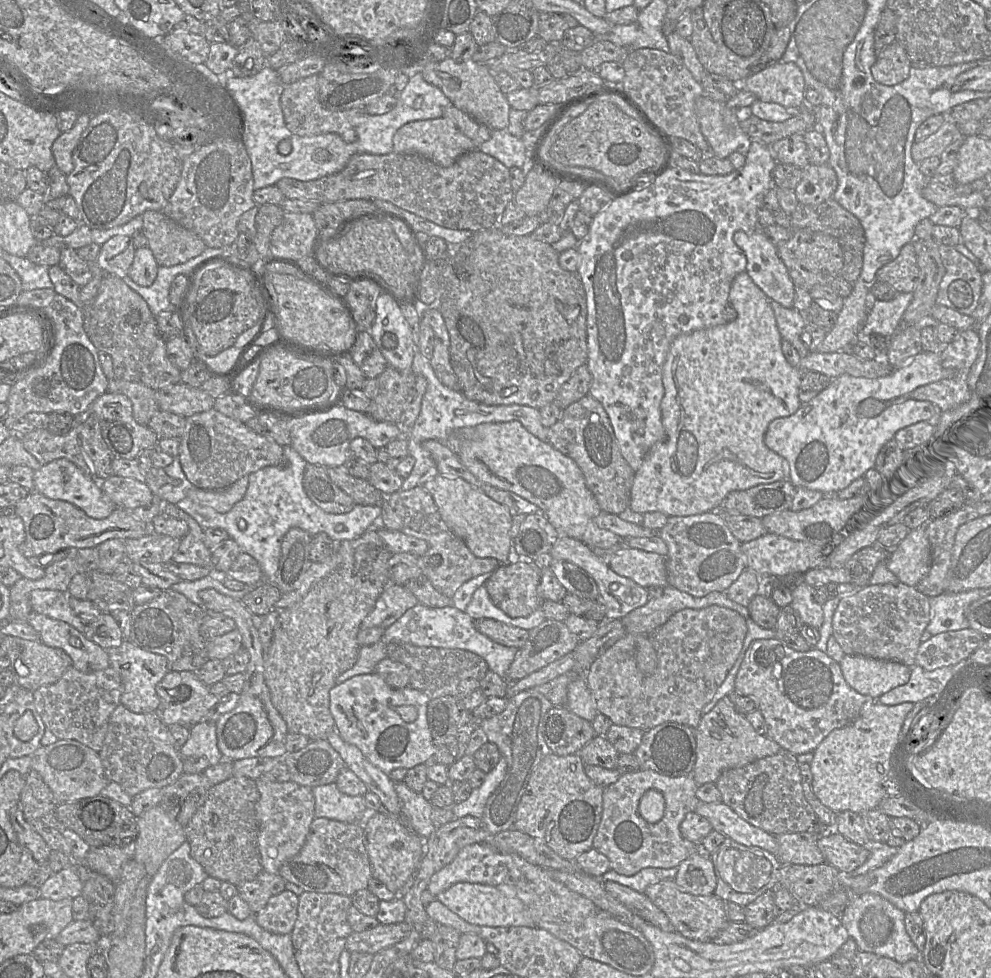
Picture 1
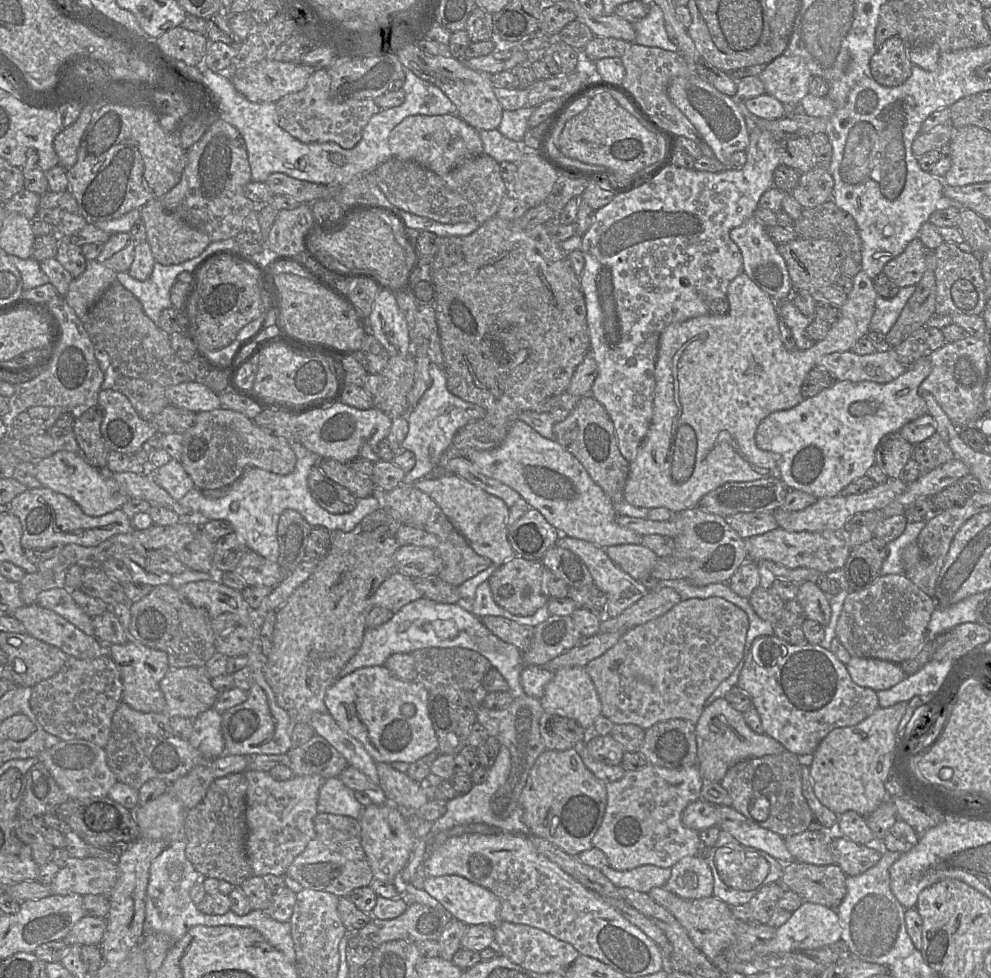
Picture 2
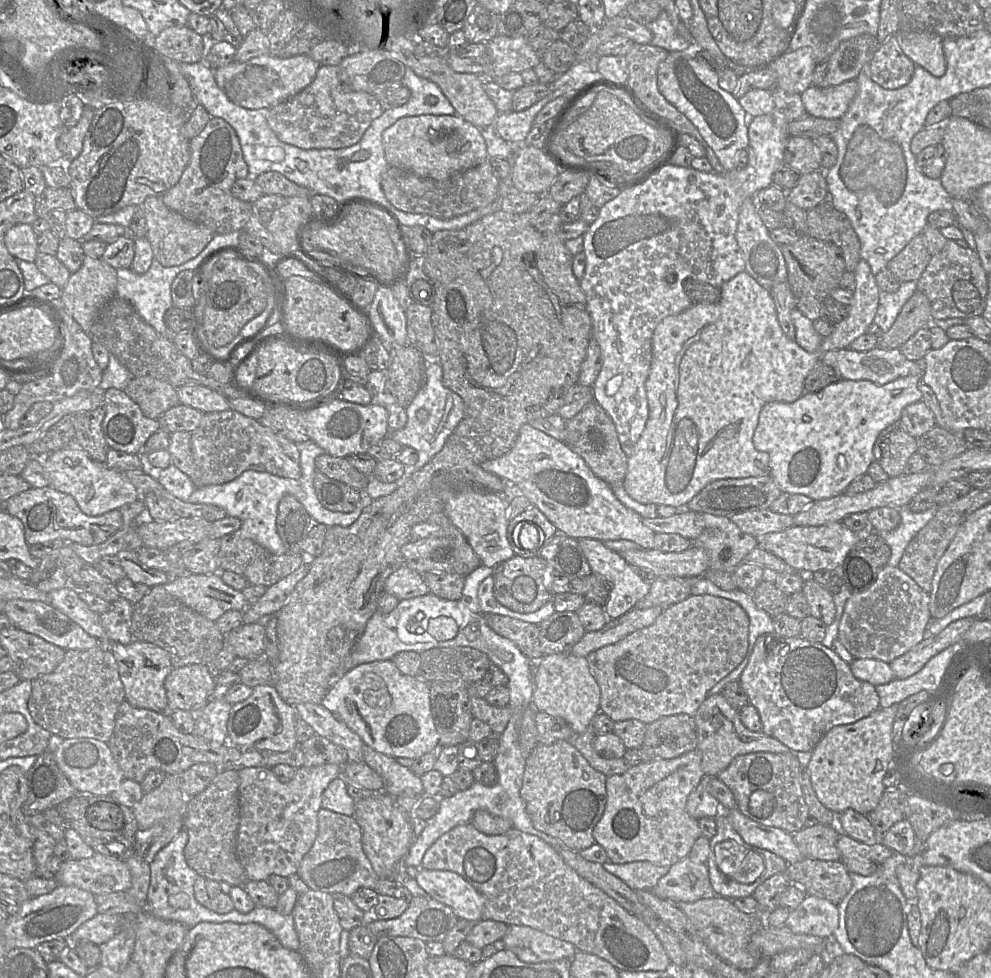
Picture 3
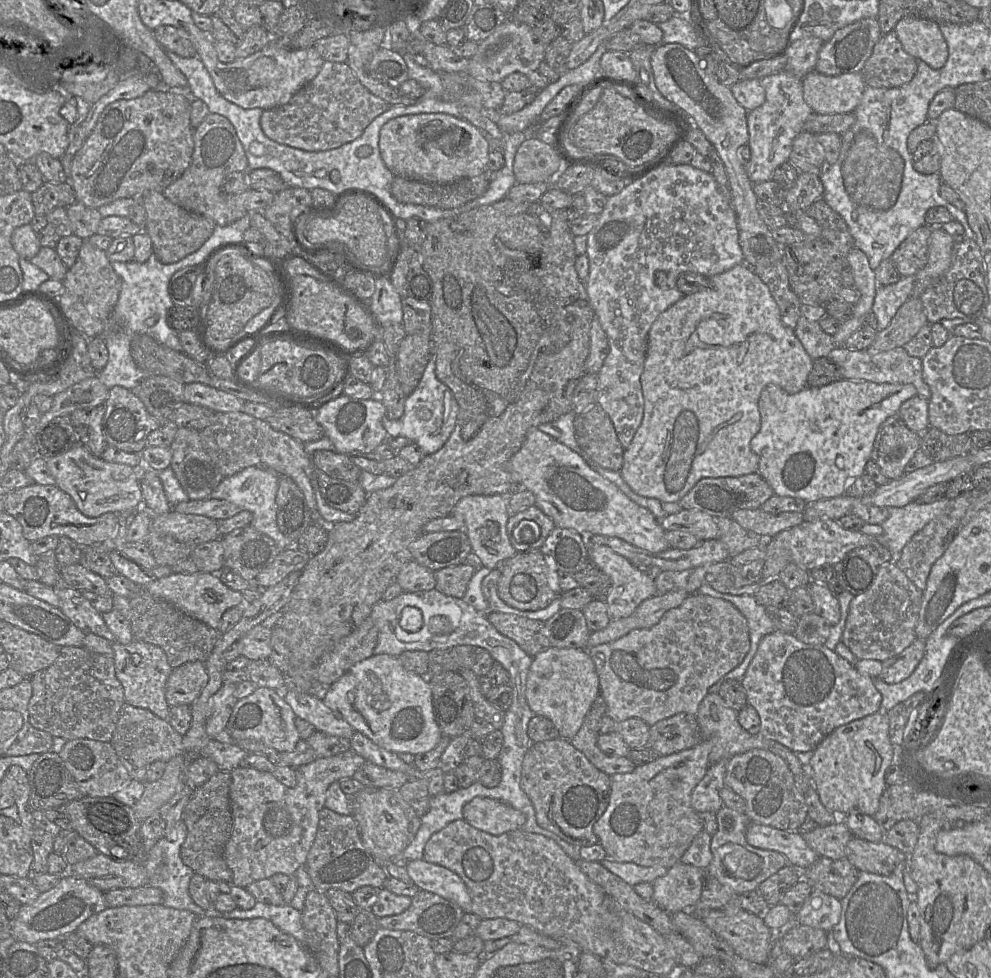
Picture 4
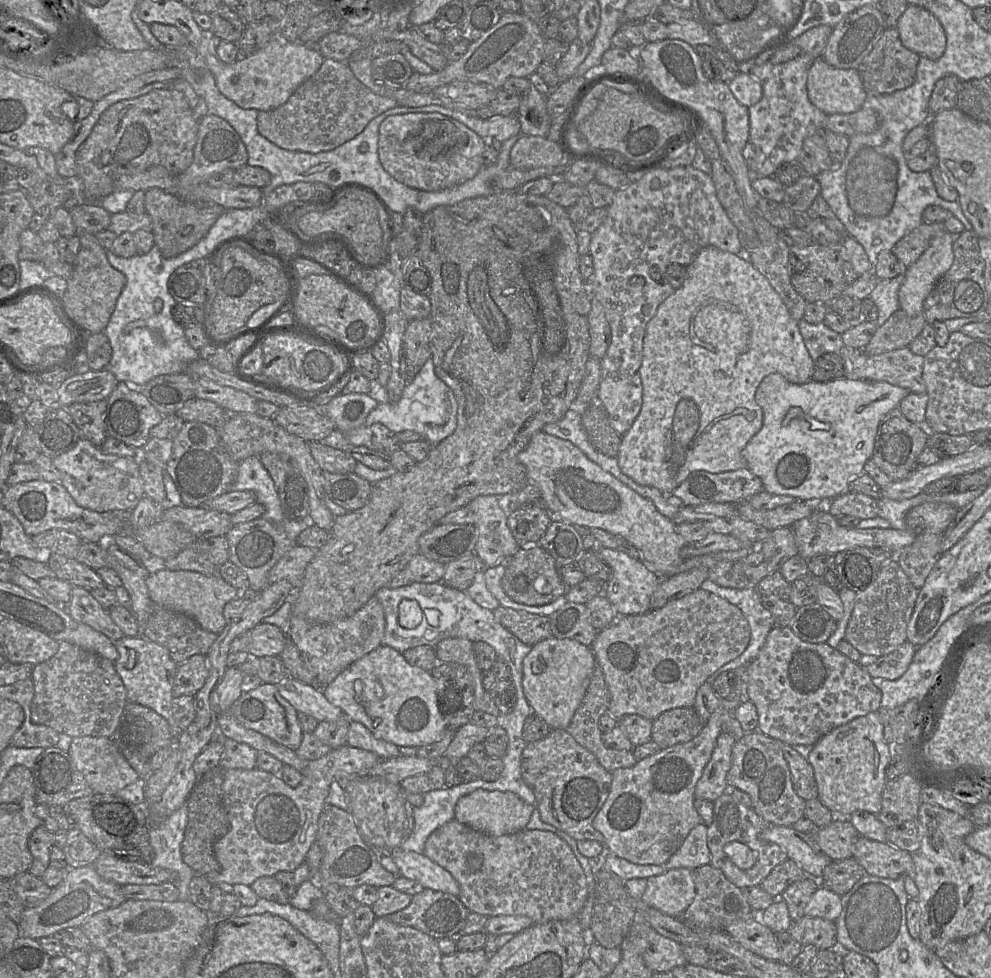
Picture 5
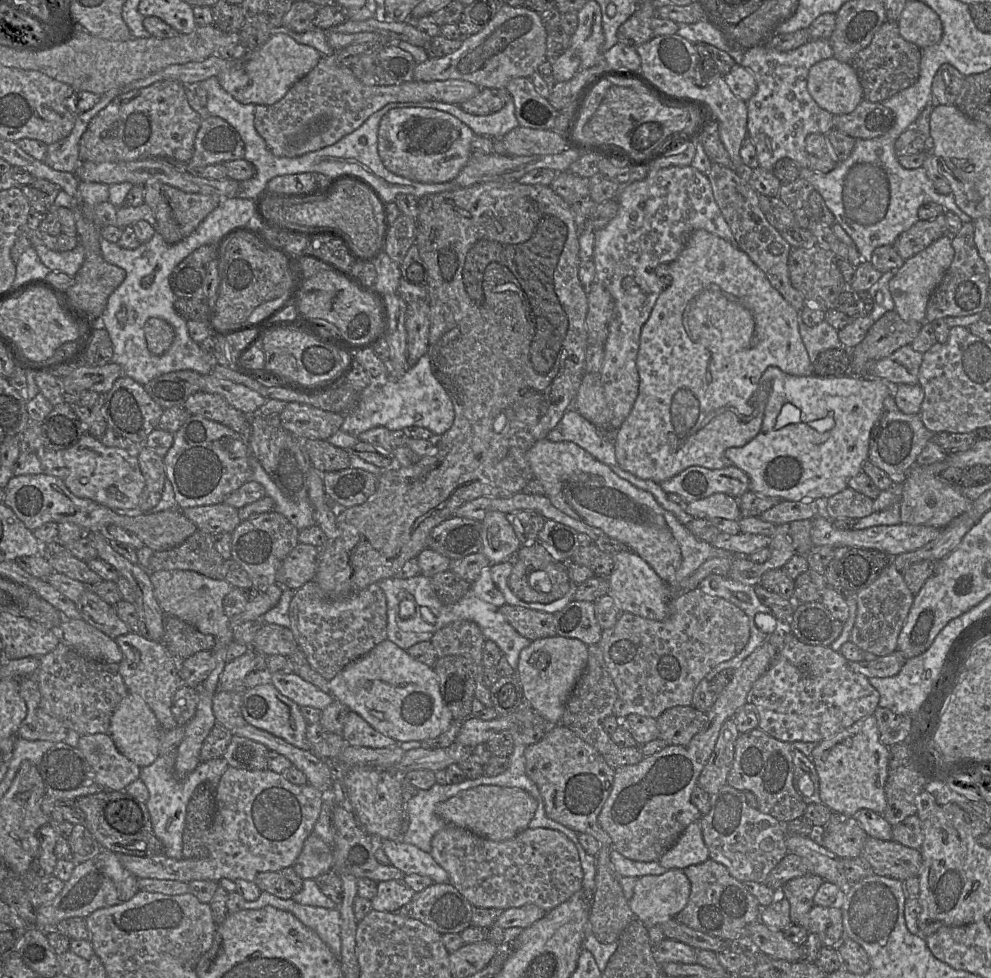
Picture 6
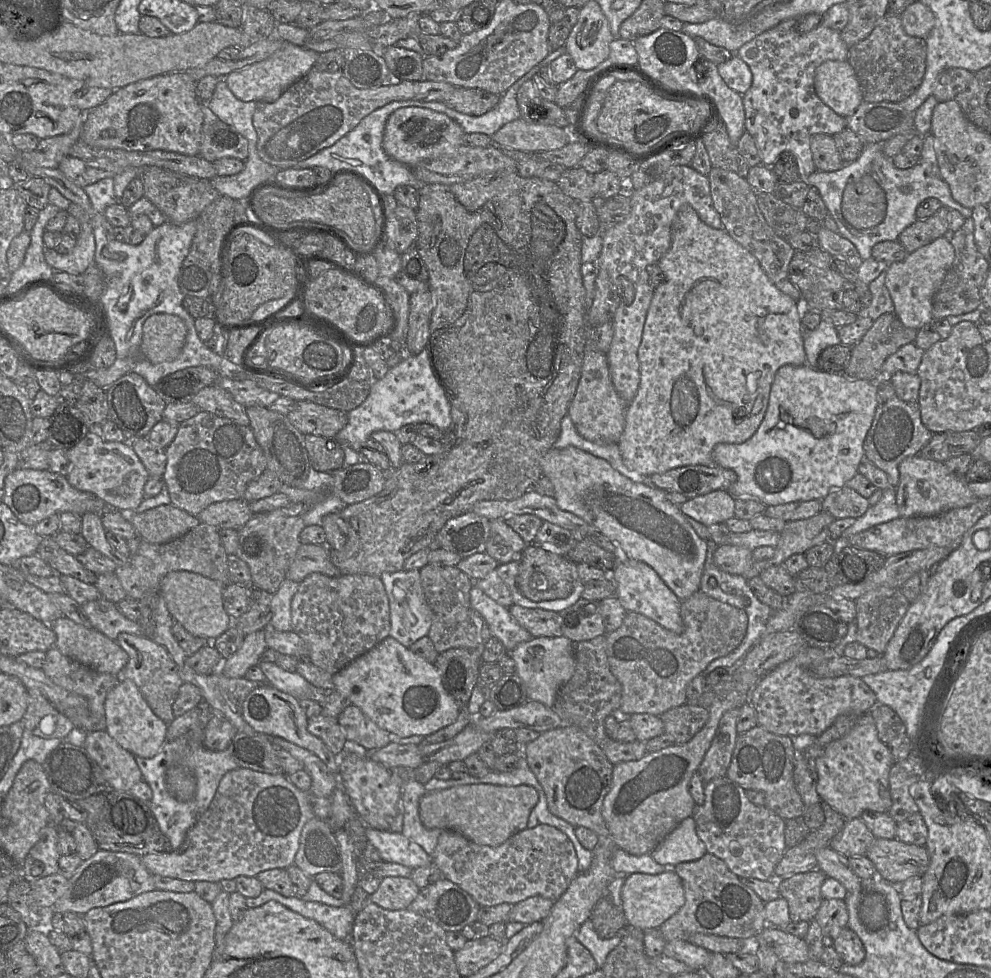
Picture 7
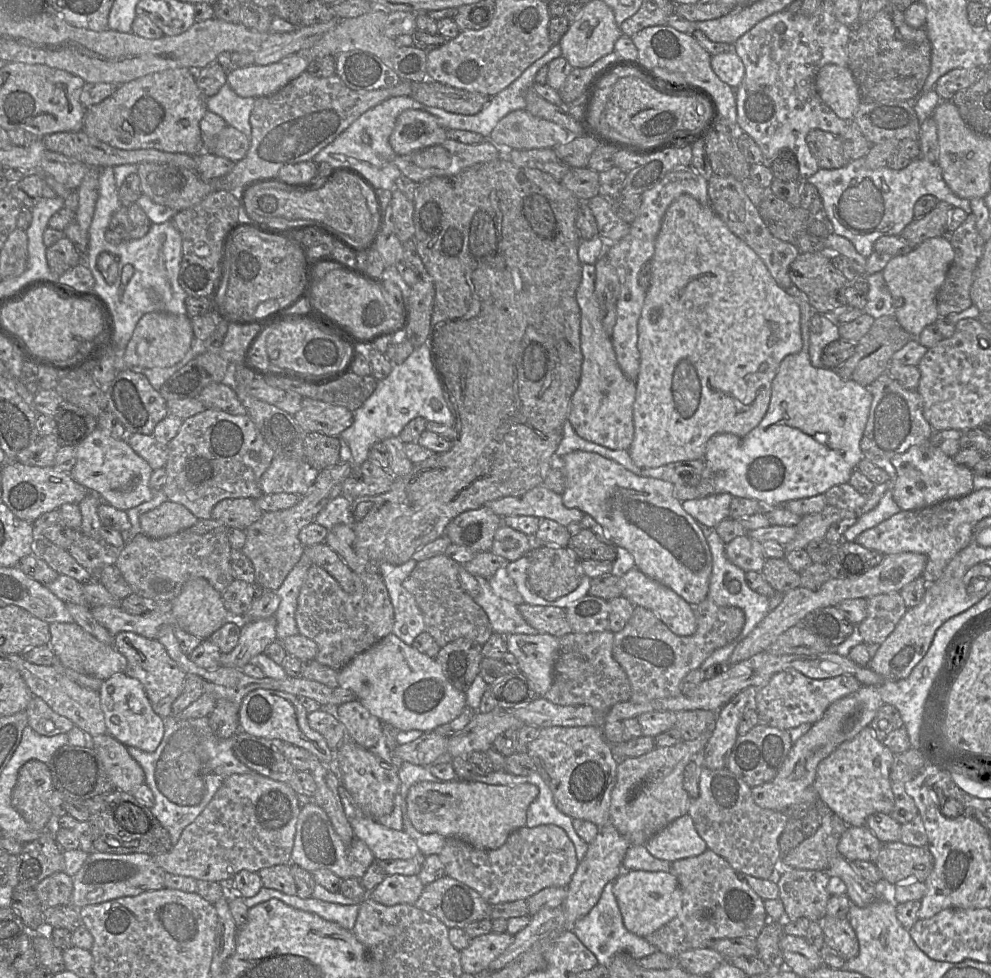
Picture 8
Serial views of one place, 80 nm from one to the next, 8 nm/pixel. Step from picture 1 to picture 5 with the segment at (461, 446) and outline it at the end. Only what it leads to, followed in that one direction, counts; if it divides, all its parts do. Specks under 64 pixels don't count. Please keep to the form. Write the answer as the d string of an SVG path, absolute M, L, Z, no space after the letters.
M538 431L532 436L527 447L518 454L518 460L526 467L529 482L541 490L541 502L552 515L552 520L560 519L574 526L598 528L621 536L639 551L645 566L659 577L667 578L679 573L679 567L685 561L681 557L681 550L687 543L676 532L674 522L662 515L650 499L639 495L603 470L573 443Z

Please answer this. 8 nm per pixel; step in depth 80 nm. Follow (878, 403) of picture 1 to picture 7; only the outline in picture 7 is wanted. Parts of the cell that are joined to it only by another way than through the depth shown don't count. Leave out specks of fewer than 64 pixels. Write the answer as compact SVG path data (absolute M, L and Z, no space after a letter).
M808 364L802 366L784 365L778 369L772 382L769 404L762 423L751 438L740 444L719 443L712 452L714 465L731 469L737 475L736 482L729 488L735 498L754 497L767 506L786 504L790 502L822 500L831 491L845 486L847 481L858 473L858 466L864 457L863 444L871 427L877 406L878 381L850 379L843 373L827 373Z

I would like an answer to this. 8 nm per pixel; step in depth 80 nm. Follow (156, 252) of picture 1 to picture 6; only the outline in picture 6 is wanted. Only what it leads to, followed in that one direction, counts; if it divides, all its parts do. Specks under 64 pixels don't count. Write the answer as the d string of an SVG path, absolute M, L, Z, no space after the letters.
M161 182L144 185L144 203L152 209L156 218L156 232L168 244L176 244L188 237L222 200L218 196L187 193Z

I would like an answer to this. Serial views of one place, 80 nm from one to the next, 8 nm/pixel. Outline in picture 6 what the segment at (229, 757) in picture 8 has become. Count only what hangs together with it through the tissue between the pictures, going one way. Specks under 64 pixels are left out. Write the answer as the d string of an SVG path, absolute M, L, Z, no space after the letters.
M177 751L159 755L149 766L142 767L140 779L149 791L149 799L145 803L153 827L154 834L164 846L164 854L177 860L183 859L183 832L188 803L195 789L202 783L210 783L217 787L220 778L228 769L229 765L224 757L200 762L193 772L186 777L178 777L175 773Z

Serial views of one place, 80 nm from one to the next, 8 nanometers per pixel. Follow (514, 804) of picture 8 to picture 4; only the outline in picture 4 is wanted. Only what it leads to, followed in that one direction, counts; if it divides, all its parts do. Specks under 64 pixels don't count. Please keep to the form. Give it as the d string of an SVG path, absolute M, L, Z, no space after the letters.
M475 797L463 808L463 819L474 828L492 835L522 829L526 816L492 798Z

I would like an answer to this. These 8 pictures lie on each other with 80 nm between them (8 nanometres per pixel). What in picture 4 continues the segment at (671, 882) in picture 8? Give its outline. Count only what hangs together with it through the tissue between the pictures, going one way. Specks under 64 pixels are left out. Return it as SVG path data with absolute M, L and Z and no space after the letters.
M678 862L652 883L651 901L669 914L689 911L701 897L704 880L705 870Z

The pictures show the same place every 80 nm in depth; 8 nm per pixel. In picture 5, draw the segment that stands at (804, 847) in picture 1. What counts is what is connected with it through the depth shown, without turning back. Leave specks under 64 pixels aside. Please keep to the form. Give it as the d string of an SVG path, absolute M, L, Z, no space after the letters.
M832 821L812 834L820 850L832 860L851 858L859 833L851 821Z

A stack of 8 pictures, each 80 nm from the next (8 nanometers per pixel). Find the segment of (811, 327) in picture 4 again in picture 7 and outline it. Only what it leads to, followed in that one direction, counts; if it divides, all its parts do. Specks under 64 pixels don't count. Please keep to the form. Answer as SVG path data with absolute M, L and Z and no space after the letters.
M829 314L826 315L826 318L822 318L818 327L813 330L803 328L802 324L806 364L810 367L817 367L818 357L824 349L841 343L838 328L829 319Z

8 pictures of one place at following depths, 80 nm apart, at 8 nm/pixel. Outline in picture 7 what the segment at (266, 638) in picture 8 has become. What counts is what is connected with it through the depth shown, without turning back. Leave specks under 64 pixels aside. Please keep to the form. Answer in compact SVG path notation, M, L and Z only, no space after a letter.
M265 630L248 634L241 648L228 659L224 659L218 671L229 678L245 677L251 667L259 665L260 658L267 649Z

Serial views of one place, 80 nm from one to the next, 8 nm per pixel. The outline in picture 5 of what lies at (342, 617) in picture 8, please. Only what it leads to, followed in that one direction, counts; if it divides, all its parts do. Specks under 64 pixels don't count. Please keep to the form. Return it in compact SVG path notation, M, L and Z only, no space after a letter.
M374 595L352 616L327 624L310 623L301 616L291 614L288 639L295 644L309 671L324 687L352 663L383 645L385 627L382 604Z

